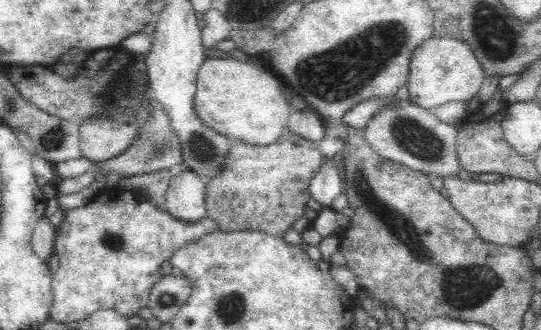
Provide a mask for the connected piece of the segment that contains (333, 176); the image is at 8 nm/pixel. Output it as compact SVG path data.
M333 158L323 161L320 171L310 180L310 197L319 201L323 208L331 208L331 201L344 193L343 174L343 167L339 169Z

